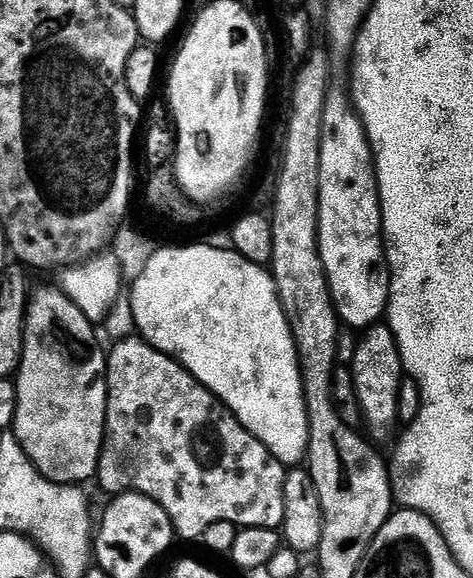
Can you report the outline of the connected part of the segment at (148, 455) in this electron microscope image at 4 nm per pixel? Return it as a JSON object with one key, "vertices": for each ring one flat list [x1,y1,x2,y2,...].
{"vertices":[[131,335,126,340,119,340,115,344,114,350,110,353,110,358,104,366,104,374,106,379,106,431,103,435,102,450,98,455,98,467,96,474,96,482,109,495,117,495,119,493,143,493,146,497,150,497,156,503,160,503,160,507,164,507,164,511,168,511,168,515,172,519,175,534,179,537,195,537,201,538,202,530,209,529,210,526,227,521,233,525,237,525,243,529,248,527,264,527,265,529,278,529,282,524,284,511,286,509,286,500,284,493,286,489,287,470,281,465,274,456,264,447,264,443,260,443,251,433,240,424,239,421,234,425,154,425,158,423,158,411,160,411,160,403,164,403,164,391,172,389,170,381,172,377,180,377,184,379,189,372,182,368,177,361,166,356,165,353,159,353,157,349,147,345,141,336]]}

